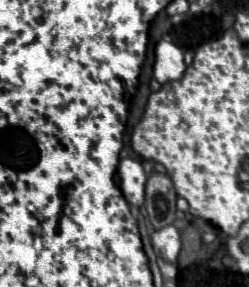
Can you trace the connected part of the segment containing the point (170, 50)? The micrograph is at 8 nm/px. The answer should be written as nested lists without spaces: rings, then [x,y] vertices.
[[[160,41],[156,45],[156,63],[153,66],[153,78],[158,83],[168,83],[176,81],[184,75],[186,63],[184,63],[184,51],[170,43],[170,41]]]

